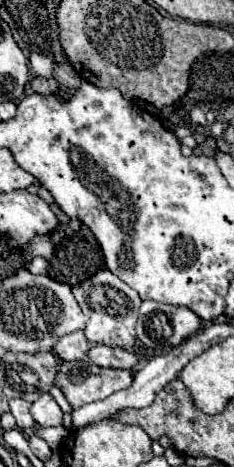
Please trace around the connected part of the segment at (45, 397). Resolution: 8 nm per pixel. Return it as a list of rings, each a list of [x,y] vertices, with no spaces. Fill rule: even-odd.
[[[41,394],[33,406],[31,406],[31,414],[35,418],[35,422],[39,426],[61,426],[61,408],[57,406],[57,402],[49,396],[49,394]]]

